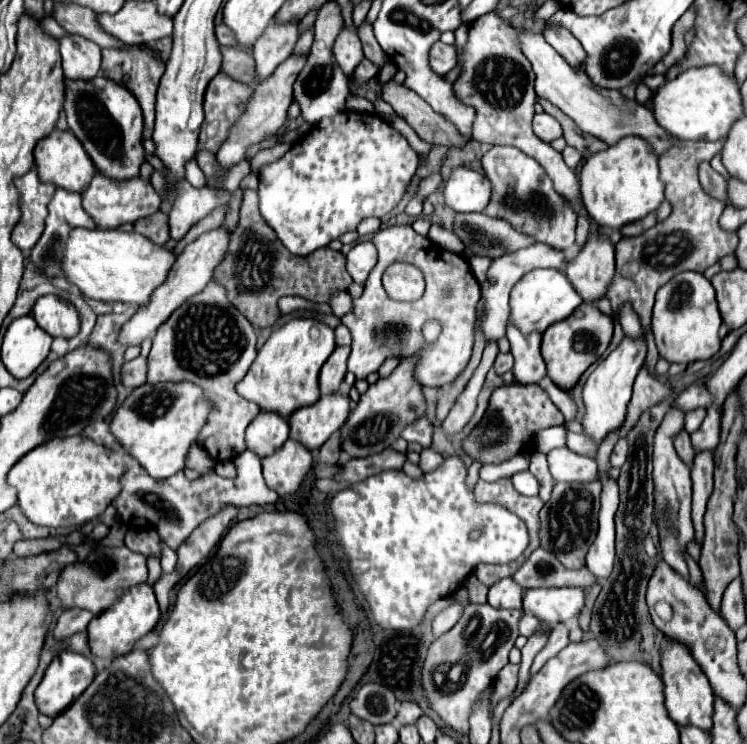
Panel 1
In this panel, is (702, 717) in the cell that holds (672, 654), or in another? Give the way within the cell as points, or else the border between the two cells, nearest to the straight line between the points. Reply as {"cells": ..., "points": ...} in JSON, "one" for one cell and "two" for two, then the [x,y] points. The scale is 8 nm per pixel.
{"cells":"one","points":[[698,713]]}

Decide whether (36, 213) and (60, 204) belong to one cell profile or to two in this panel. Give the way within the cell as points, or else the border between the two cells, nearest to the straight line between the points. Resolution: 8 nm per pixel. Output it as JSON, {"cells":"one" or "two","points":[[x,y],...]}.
{"cells":"two","points":[[26,254],[30,253],[30,250],[34,248],[44,233],[45,221],[48,215],[47,207],[57,187]]}

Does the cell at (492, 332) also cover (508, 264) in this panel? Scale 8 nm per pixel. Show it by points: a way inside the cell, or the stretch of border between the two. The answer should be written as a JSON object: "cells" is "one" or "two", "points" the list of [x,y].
{"cells":"one","points":[[496,298]]}

